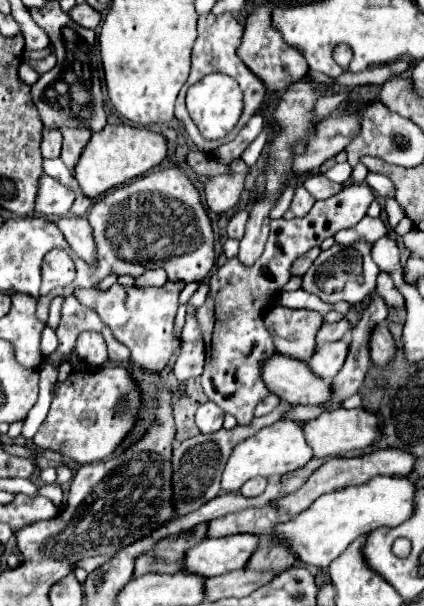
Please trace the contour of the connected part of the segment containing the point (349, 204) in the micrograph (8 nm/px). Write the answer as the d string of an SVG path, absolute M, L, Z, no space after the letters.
M366 182L348 184L338 194L334 194L334 196L330 196L326 200L318 200L312 206L312 210L302 218L272 220L264 254L252 266L242 264L238 260L238 256L234 256L234 258L228 258L210 276L210 280L208 280L210 292L206 296L206 302L200 308L196 308L196 320L198 320L202 340L204 340L204 346L206 346L206 368L204 368L204 374L202 374L202 388L204 388L204 394L208 396L208 400L216 402L224 412L232 414L238 420L240 426L252 424L254 408L260 404L260 400L264 400L264 396L270 394L270 390L268 390L268 386L264 384L264 378L262 378L262 366L264 366L264 360L268 360L270 356L276 354L276 348L274 348L272 334L264 326L264 316L268 314L270 306L276 302L276 296L280 294L280 288L284 284L288 284L288 280L292 278L290 268L292 268L294 260L304 256L310 248L320 246L326 238L334 236L338 230L344 230L348 226L358 224L364 218L364 214L368 210L368 204L372 200L374 200L372 188Z

